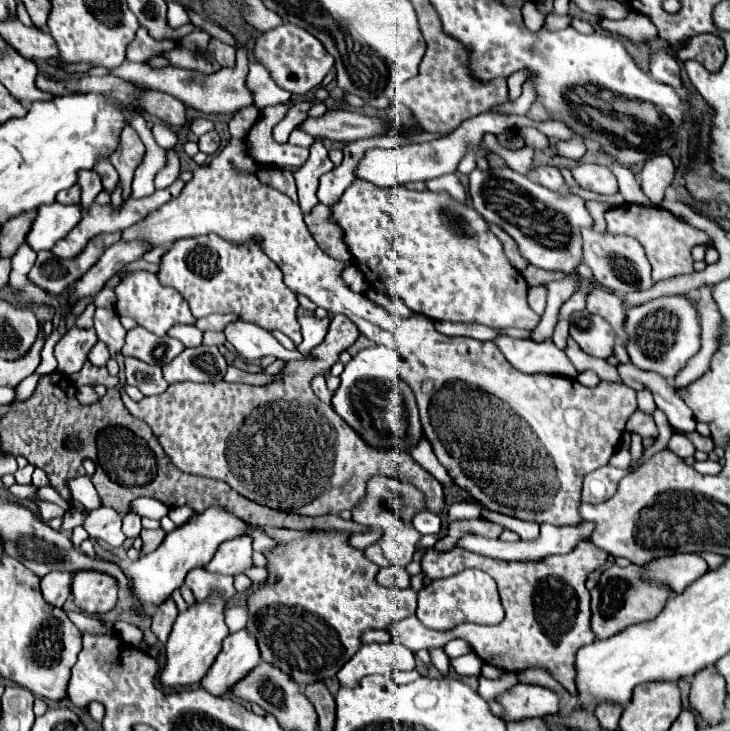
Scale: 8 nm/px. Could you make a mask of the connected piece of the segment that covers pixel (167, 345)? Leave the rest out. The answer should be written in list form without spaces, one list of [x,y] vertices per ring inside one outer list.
[[[135,327],[127,333],[123,355],[131,355],[151,365],[167,365],[171,363],[185,345],[173,337],[157,337],[143,327]]]

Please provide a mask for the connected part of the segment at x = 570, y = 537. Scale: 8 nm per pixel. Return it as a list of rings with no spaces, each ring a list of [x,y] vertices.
[[[581,523],[579,527],[555,527],[555,525],[541,525],[541,535],[535,541],[517,541],[517,543],[505,543],[501,539],[487,539],[483,535],[465,535],[457,545],[463,549],[469,549],[473,553],[479,555],[487,555],[487,557],[495,557],[495,559],[503,559],[503,561],[527,561],[527,559],[543,559],[547,555],[561,555],[561,553],[569,553],[579,541],[587,539],[593,531],[591,523]]]

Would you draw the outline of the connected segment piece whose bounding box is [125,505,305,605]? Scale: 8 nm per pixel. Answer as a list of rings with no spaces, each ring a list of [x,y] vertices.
[[[219,505],[209,507],[203,513],[195,513],[187,523],[175,527],[171,533],[165,535],[163,543],[149,555],[141,555],[135,563],[131,563],[127,567],[127,577],[131,579],[131,587],[133,587],[133,595],[139,603],[147,603],[147,605],[161,605],[165,599],[171,597],[171,593],[175,589],[179,589],[183,585],[185,575],[195,569],[195,567],[203,567],[207,565],[217,547],[229,539],[235,537],[243,537],[249,531],[261,531],[273,539],[281,539],[281,541],[289,541],[289,535],[295,537],[303,537],[305,531],[287,531],[287,529],[275,529],[275,527],[259,527],[259,525],[251,525],[239,517],[235,517],[231,511],[221,509]]]

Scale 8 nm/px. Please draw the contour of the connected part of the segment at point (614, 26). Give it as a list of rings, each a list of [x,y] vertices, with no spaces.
[[[631,11],[625,19],[621,21],[601,21],[603,29],[615,33],[615,35],[621,35],[621,37],[629,37],[633,43],[645,43],[647,39],[653,39],[657,37],[657,31],[655,31],[655,25],[647,21],[647,17],[643,17],[641,13],[637,11]]]

